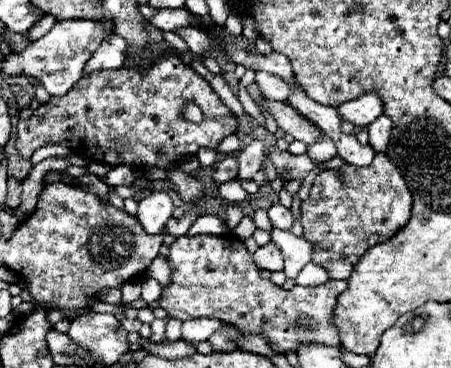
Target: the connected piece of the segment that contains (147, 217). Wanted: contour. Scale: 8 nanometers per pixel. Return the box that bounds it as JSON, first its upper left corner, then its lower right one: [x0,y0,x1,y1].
[137,191,173,233]

